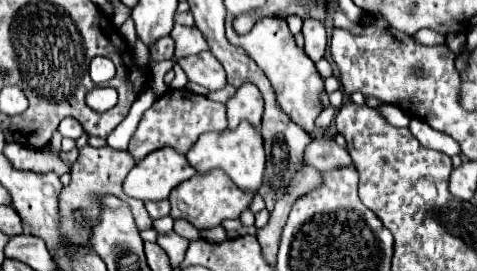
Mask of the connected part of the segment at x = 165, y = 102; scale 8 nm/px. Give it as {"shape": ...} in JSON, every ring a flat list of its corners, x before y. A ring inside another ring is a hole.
{"shape":[[171,89,167,93,163,93,153,105,151,109,147,109,137,125,137,131,133,133,127,153,131,153,131,157,135,161,143,159,145,155,149,155,155,149,161,147,173,147,177,153,187,153,191,149,191,145,197,141,197,137,201,133,207,131,225,131,227,129,227,117,225,117,225,105,209,101,203,95,195,95,187,89]]}

